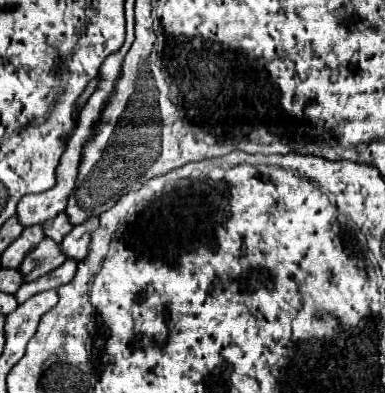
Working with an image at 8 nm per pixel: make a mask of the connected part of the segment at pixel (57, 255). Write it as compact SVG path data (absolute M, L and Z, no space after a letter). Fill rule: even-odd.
M44 238L22 262L20 270L26 276L26 280L36 280L42 274L48 274L50 270L58 268L66 256L62 256L60 244L56 244L52 238Z

